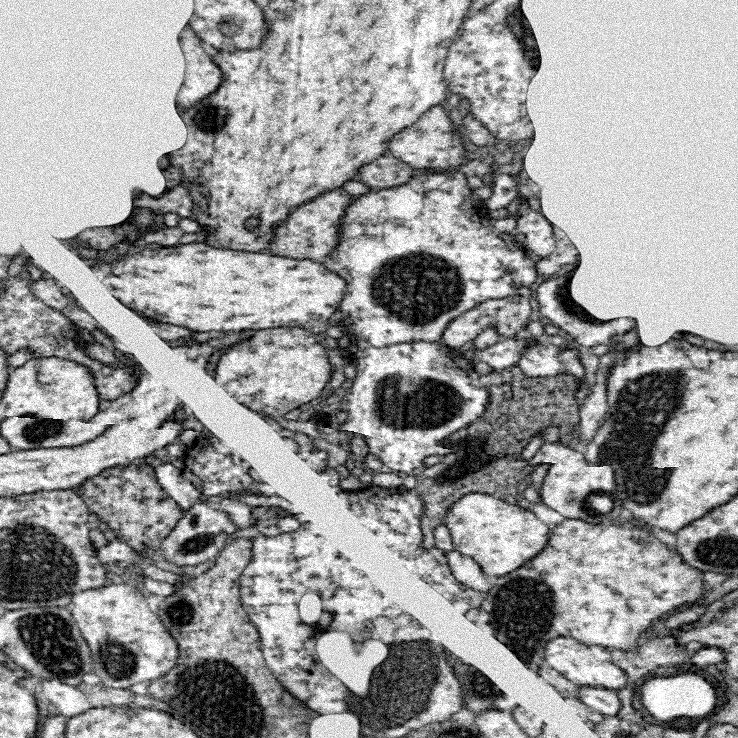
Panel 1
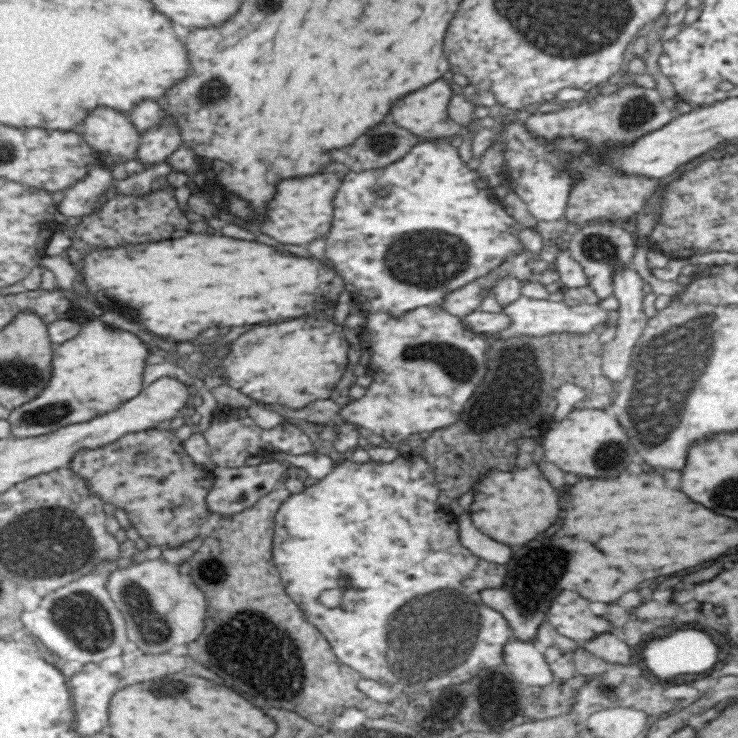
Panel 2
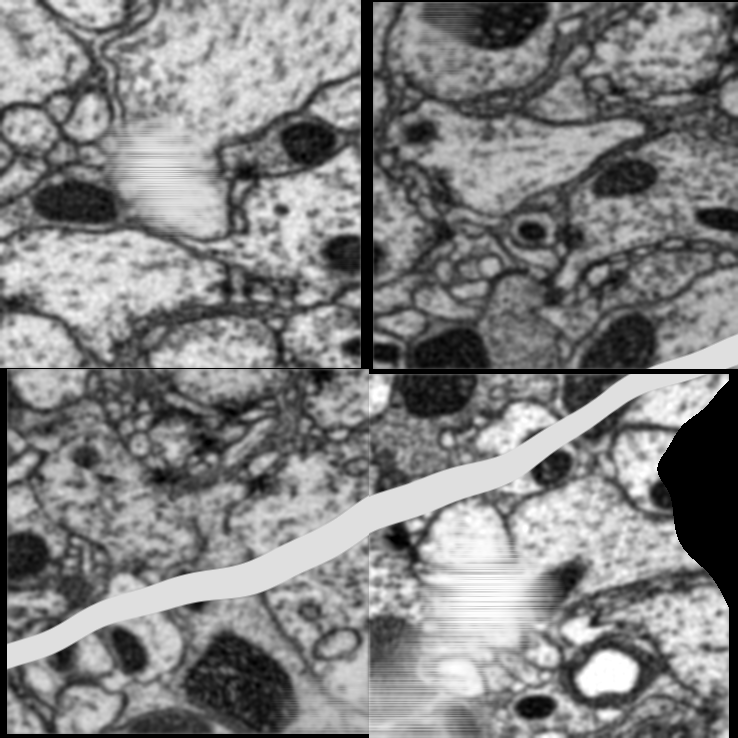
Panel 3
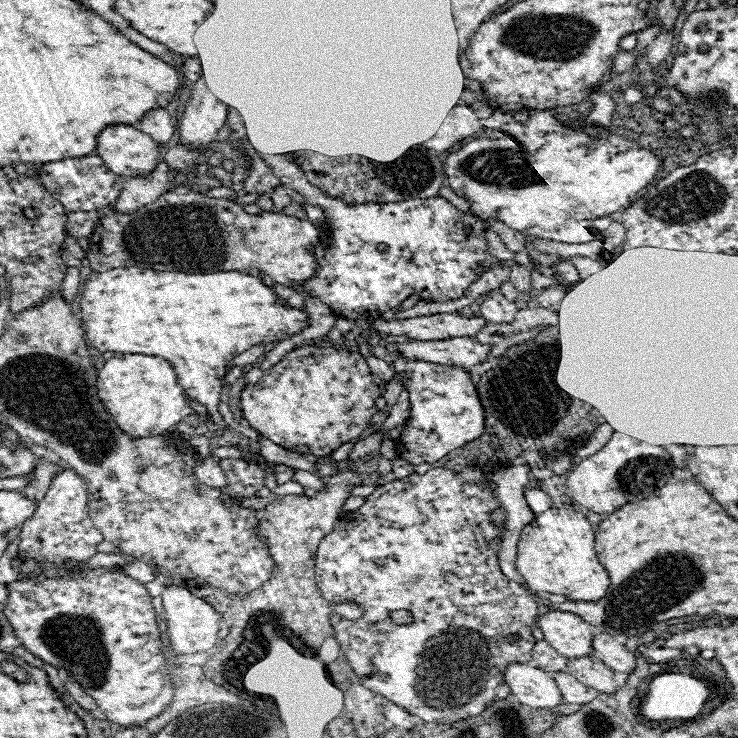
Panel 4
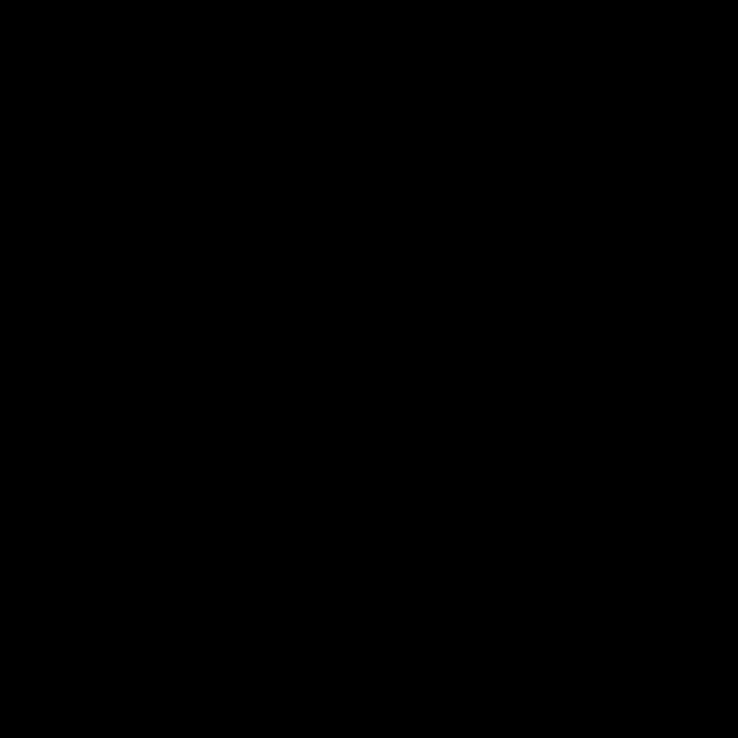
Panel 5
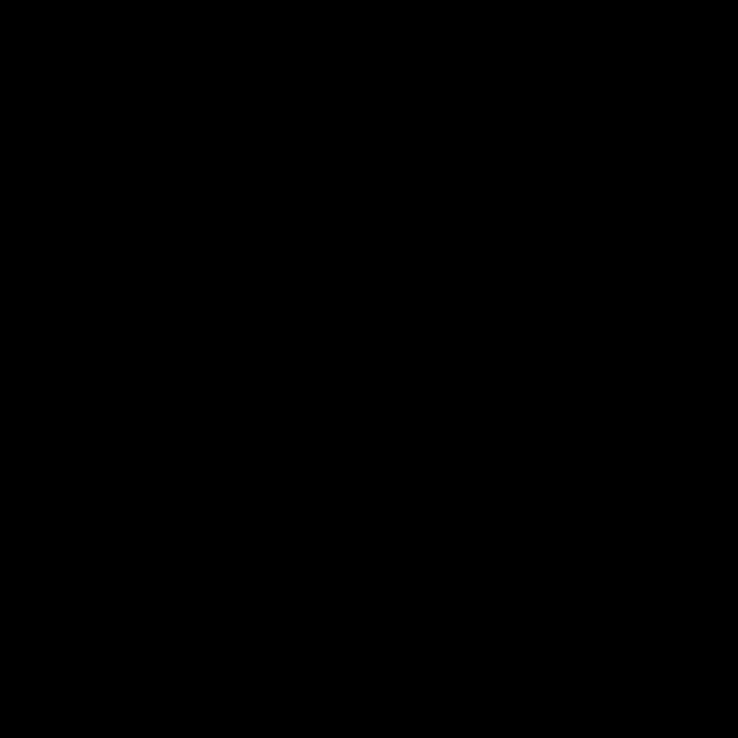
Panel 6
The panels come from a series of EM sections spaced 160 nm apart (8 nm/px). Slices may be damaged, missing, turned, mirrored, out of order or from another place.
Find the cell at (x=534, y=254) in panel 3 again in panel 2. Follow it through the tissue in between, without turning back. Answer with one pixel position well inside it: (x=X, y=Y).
(x=628, y=287)

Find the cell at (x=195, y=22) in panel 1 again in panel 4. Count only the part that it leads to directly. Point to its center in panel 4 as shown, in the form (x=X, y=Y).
(x=178, y=16)

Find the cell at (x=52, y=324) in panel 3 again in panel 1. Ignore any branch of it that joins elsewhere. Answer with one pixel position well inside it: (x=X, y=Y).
(x=48, y=400)

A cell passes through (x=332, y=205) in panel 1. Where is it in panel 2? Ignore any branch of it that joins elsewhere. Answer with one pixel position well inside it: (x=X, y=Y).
(x=303, y=210)

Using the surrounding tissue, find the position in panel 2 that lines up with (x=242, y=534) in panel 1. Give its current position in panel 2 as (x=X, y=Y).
(x=269, y=498)

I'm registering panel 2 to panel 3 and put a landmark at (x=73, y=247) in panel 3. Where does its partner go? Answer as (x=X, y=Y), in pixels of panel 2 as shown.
(x=152, y=254)

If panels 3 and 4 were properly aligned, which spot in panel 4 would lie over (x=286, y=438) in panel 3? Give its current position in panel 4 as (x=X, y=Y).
(x=367, y=477)

